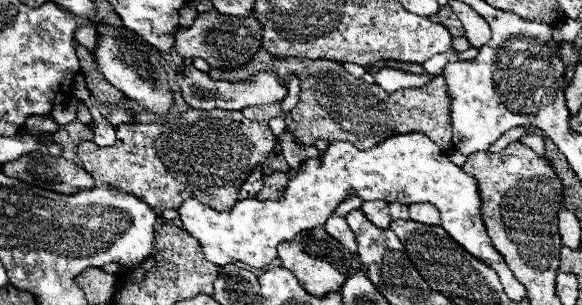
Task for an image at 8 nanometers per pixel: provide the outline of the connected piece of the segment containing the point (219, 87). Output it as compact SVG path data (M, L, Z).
M184 68L184 72L178 74L178 84L182 88L184 100L192 106L192 108L200 108L200 110L214 110L214 108L224 108L224 110L242 110L246 106L260 106L260 104L268 104L268 102L280 102L282 98L286 98L288 90L286 86L268 72L260 72L244 82L214 82L210 80L210 76L206 72L200 72L196 68Z

